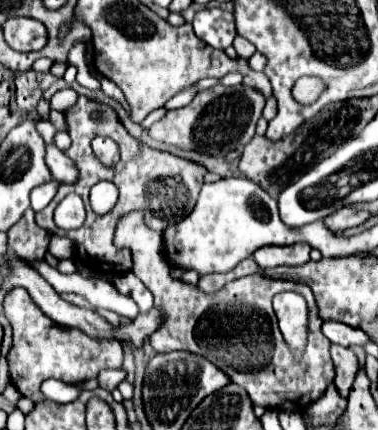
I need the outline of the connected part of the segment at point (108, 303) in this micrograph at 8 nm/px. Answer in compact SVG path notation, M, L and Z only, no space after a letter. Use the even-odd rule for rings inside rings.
M45 260L41 262L35 262L33 268L43 274L51 286L63 294L63 292L75 292L83 298L87 298L87 302L93 306L93 308L105 308L105 310L113 310L129 320L133 320L137 314L139 314L139 306L127 298L127 296L121 296L113 284L105 282L105 280L89 280L89 278L83 278L79 276L77 272L75 274L59 274L57 268L49 266Z

